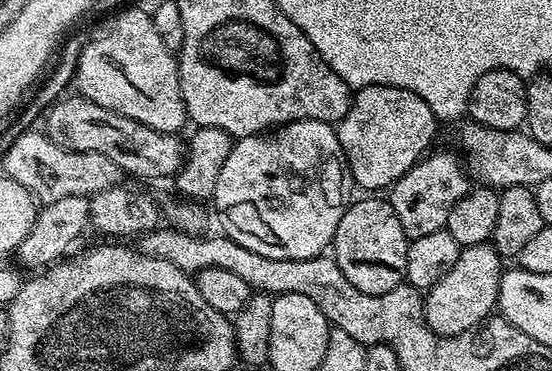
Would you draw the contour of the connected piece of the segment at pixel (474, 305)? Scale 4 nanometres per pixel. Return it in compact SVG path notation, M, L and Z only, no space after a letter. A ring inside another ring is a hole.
M492 242L480 243L463 247L455 265L434 285L428 288L424 296L425 323L437 335L461 335L464 331L472 331L484 324L485 320L494 314L497 306L497 294L499 293L499 281L503 270L503 256L493 248Z

